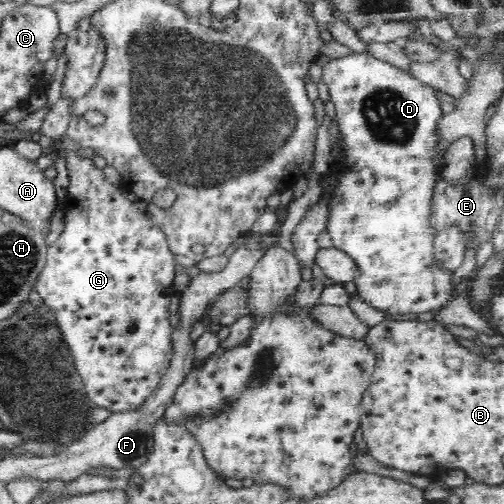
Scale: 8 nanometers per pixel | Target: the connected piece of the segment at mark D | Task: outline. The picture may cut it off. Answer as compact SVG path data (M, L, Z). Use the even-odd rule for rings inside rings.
M353 52L343 58L330 59L330 62L322 67L322 72L322 79L327 84L331 102L335 107L337 126L343 135L342 138L345 143L343 146L345 157L335 160L339 183L329 202L330 216L327 231L330 233L333 247L345 252L352 257L354 262L357 262L359 275L353 281L363 302L391 315L405 315L409 313L420 315L440 310L443 306L449 304L449 299L453 293L452 285L450 285L452 272L446 271L444 267L440 267L440 261L436 261L434 255L432 255L432 244L434 244L435 236L432 233L432 229L430 229L432 190L434 190L434 182L438 178L438 168L442 165L432 163L432 154L434 154L434 146L436 146L436 124L438 124L438 120L440 120L444 110L440 107L441 102L430 85L424 84L421 80L414 78L409 72L397 68L389 62L374 58L368 52Z

